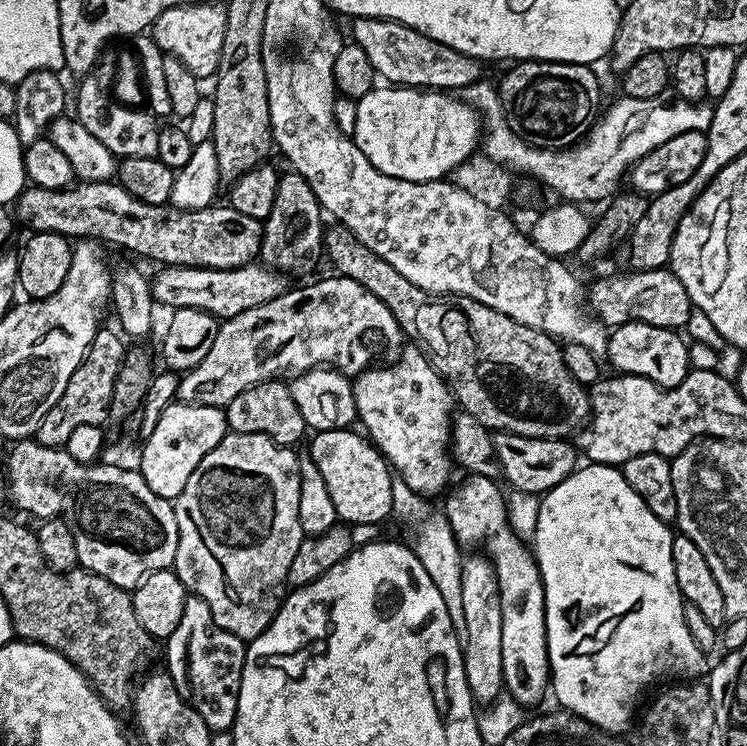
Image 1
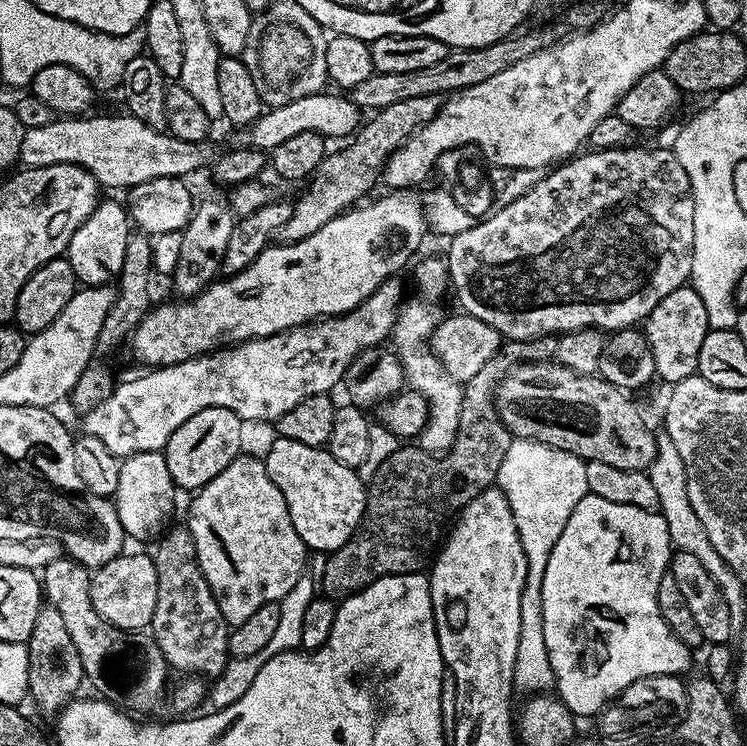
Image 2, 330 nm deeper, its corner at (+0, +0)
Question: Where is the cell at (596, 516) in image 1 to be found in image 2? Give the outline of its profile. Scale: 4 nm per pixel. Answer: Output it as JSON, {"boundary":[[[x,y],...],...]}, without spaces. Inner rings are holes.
{"boundary":[[[587,495],[574,506],[574,514],[570,514],[570,522],[566,522],[566,530],[562,530],[562,538],[554,545],[554,554],[550,554],[550,562],[546,562],[546,574],[542,578],[542,630],[546,634],[546,654],[550,654],[550,666],[554,670],[555,695],[572,711],[573,716],[595,717],[597,713],[608,707],[612,699],[626,686],[638,682],[638,678],[646,678],[654,674],[684,674],[692,664],[693,653],[666,626],[662,614],[658,610],[658,582],[662,582],[665,572],[669,571],[670,561],[674,555],[672,539],[666,530],[666,522],[659,512],[638,510],[638,506],[622,506],[622,502],[606,502],[606,498]]]}

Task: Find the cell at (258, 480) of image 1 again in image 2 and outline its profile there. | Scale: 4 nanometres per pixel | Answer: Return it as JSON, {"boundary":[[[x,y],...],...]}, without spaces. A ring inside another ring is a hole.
{"boundary":[[[259,455],[237,456],[222,474],[193,496],[196,497],[188,508],[186,527],[194,538],[196,561],[202,566],[202,574],[218,602],[218,610],[222,610],[224,621],[230,626],[241,624],[258,610],[258,606],[277,603],[293,589],[306,561],[304,543],[298,538],[298,530],[294,530],[294,522],[290,522],[290,510],[286,510],[282,490],[274,486],[274,478],[270,478]]]}

